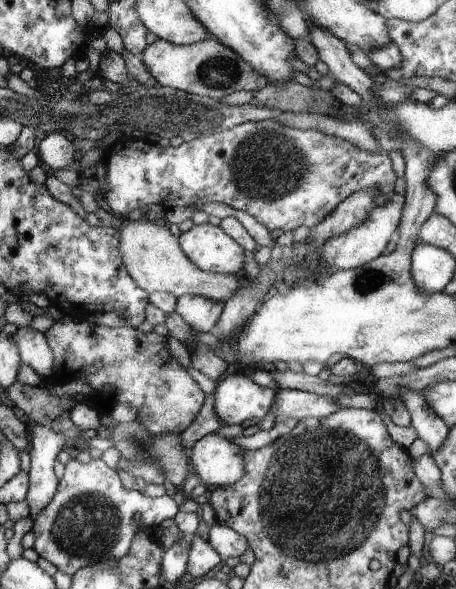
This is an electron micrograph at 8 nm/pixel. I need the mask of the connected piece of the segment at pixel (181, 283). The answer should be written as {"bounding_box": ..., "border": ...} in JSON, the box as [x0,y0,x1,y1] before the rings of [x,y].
{"bounding_box":[119,218,243,306],"border":[[[123,218],[121,223],[119,248],[123,253],[124,264],[131,276],[148,292],[160,291],[175,297],[200,295],[225,306],[227,300],[243,288],[240,276],[204,271],[194,264],[182,246],[178,246],[178,238],[172,236],[166,226],[160,226],[160,221],[148,221],[146,218],[132,221]]]}

